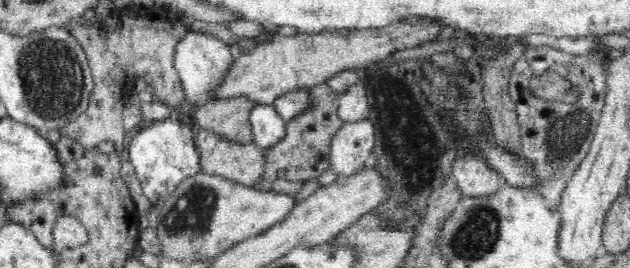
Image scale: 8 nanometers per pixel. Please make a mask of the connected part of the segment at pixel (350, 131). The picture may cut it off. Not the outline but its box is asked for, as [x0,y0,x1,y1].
[330,118,374,175]

